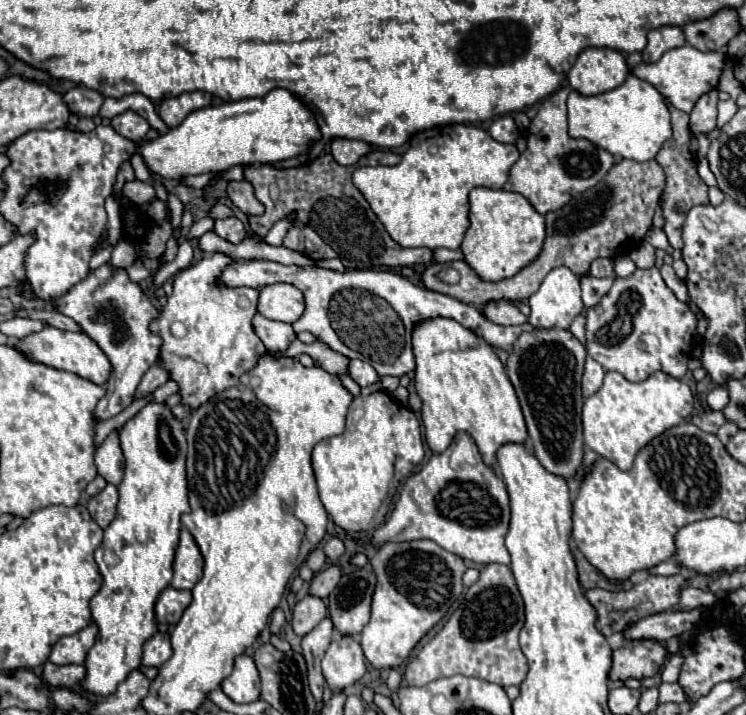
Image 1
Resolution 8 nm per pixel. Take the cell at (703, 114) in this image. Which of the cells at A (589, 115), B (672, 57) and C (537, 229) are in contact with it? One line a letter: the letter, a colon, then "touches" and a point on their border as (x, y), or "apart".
A: apart
B: touches (700, 96)
C: apart

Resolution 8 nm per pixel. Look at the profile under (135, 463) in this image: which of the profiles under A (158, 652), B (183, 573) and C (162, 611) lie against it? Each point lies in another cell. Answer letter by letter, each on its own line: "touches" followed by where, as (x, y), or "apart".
A: touches (142, 647)
B: touches (174, 556)
C: touches (156, 601)

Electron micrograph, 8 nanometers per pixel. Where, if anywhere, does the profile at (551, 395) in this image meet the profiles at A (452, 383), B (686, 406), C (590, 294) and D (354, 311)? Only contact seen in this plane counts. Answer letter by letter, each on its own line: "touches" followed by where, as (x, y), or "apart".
A: touches (518, 400)
B: touches (581, 422)
C: apart
D: touches (517, 338)

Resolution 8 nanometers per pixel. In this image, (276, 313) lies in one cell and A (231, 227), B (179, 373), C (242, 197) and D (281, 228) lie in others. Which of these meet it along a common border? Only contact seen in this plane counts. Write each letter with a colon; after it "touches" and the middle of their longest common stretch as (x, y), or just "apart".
A: apart
B: touches (257, 300)
C: apart
D: apart

